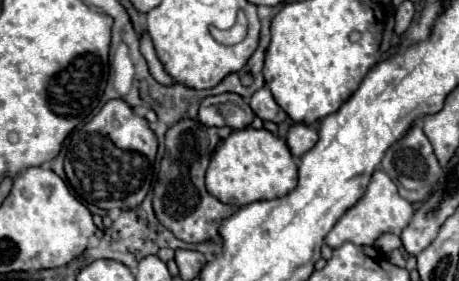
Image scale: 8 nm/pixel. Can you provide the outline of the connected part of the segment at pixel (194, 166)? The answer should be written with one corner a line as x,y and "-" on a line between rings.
180,120
166,132
166,150
168,160
164,160
162,170
158,172
158,182
154,186
154,212
156,218
178,238
188,244
196,242
220,242
220,224
222,220
234,214
230,204
222,204
214,198
204,184
204,174
210,162
212,152
220,144
220,140
230,136
230,128
208,128
198,120

